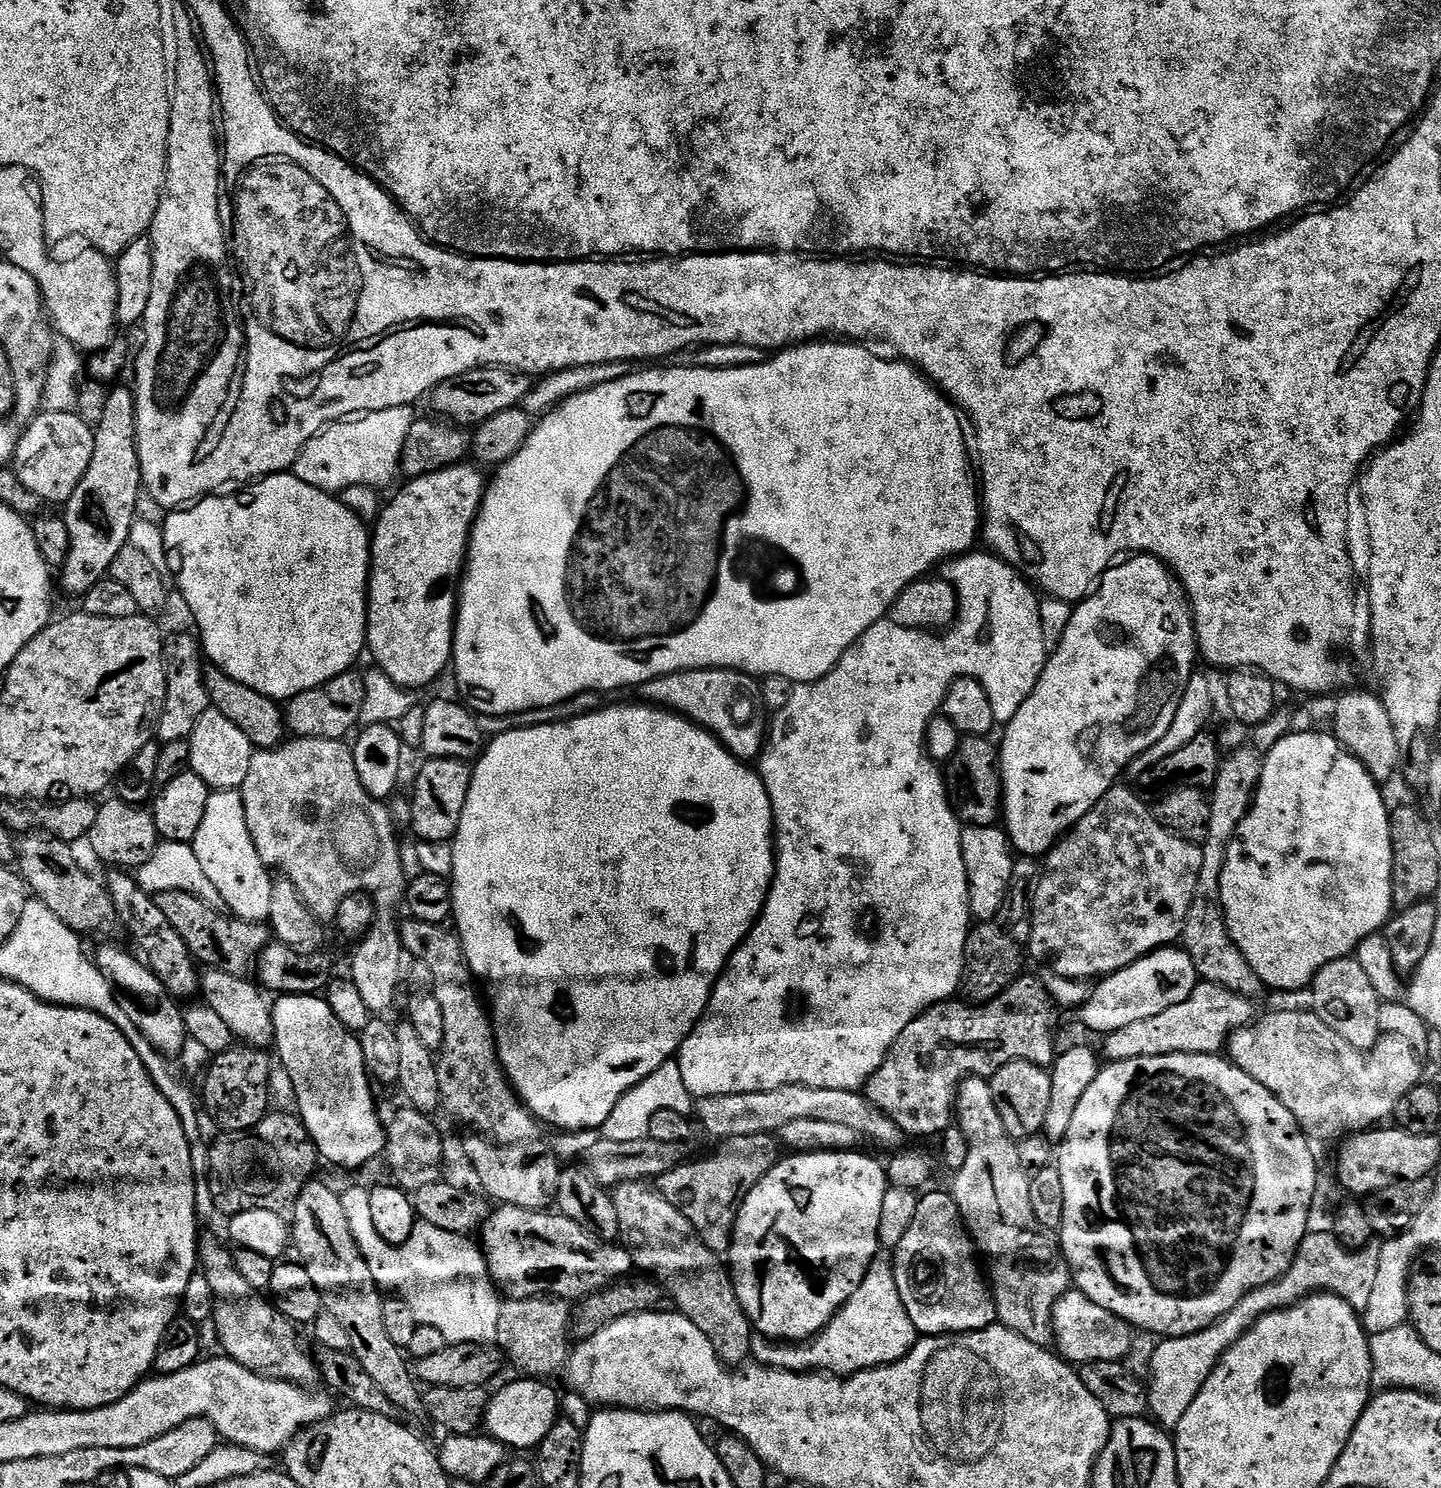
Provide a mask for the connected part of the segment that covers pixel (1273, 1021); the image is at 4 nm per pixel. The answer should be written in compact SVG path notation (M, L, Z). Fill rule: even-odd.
M1311 1010L1305 1012L1272 1012L1269 1016L1264 1016L1255 1022L1237 1029L1236 1032L1228 1036L1226 1040L1226 1052L1233 1064L1237 1064L1239 1068L1246 1074L1250 1074L1250 1078L1254 1078L1262 1086L1266 1086L1266 1090L1270 1090L1277 1098L1286 1106L1286 1110L1290 1110L1290 1114L1294 1114L1294 1118L1299 1122L1300 1127L1304 1129L1309 1137L1315 1136L1332 1136L1335 1132L1344 1132L1355 1134L1361 1130L1371 1129L1373 1126L1379 1125L1381 1122L1395 1113L1398 1102L1402 1102L1402 1094L1406 1094L1416 1084L1421 1083L1420 1076L1420 1060L1416 1057L1418 1051L1417 1045L1410 1043L1404 1036L1381 1035L1380 1038L1367 1050L1361 1050L1350 1046L1350 1042L1346 1042L1346 1038L1342 1038L1330 1026L1326 1026L1326 1022L1322 1022L1322 1018L1318 1018L1316 1013Z

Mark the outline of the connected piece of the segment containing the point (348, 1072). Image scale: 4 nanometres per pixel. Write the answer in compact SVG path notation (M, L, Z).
M284 994L279 997L280 1000L271 1005L272 1021L274 1022L274 1049L280 1055L280 1064L288 1071L288 1080L292 1083L292 1088L296 1091L296 1108L300 1121L306 1126L306 1130L310 1134L310 1138L316 1143L316 1151L321 1157L324 1156L329 1160L328 1164L335 1166L337 1169L353 1168L359 1170L364 1164L370 1162L375 1156L381 1155L384 1151L384 1137L386 1135L385 1125L380 1124L380 1116L376 1113L376 1100L372 1097L372 1088L368 1085L370 1081L370 1073L368 1067L364 1064L364 1055L362 1054L362 1046L360 1045L359 1035L350 1032L342 1026L342 1022L338 1022L338 1018L334 1014L334 1010L330 1010L327 999L316 997L316 994Z

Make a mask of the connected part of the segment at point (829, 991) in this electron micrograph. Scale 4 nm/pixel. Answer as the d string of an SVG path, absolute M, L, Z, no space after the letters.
M983 551L969 552L972 560L961 554L943 565L942 576L952 584L958 598L957 616L947 631L933 634L928 630L903 628L887 618L882 619L867 628L823 678L813 684L795 685L788 701L777 710L773 720L771 717L758 757L758 771L772 803L776 873L772 875L772 888L760 911L760 919L724 965L720 979L712 987L708 1009L680 1044L678 1063L682 1070L682 1082L686 1082L686 1090L693 1098L761 1092L787 1084L847 1092L863 1089L868 1077L882 1066L898 1034L910 1026L912 1019L933 1004L951 1001L955 992L957 995L964 975L964 951L970 931L968 875L960 837L962 821L950 796L948 800L948 788L940 773L941 765L928 755L924 746L924 732L930 718L941 711L946 690L960 676L969 676L979 682L982 690L986 690L986 698L990 698L990 710L994 710L997 725L1008 725L1010 718L1018 714L1018 706L1022 706L1034 690L1050 655L1039 618L1041 597L1036 596L1033 585L1011 564L991 551Z

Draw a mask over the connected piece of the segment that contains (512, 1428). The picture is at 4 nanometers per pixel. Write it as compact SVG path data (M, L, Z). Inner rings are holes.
M516 1378L489 1397L483 1411L485 1433L509 1449L532 1450L553 1428L560 1414L560 1396L540 1378Z

